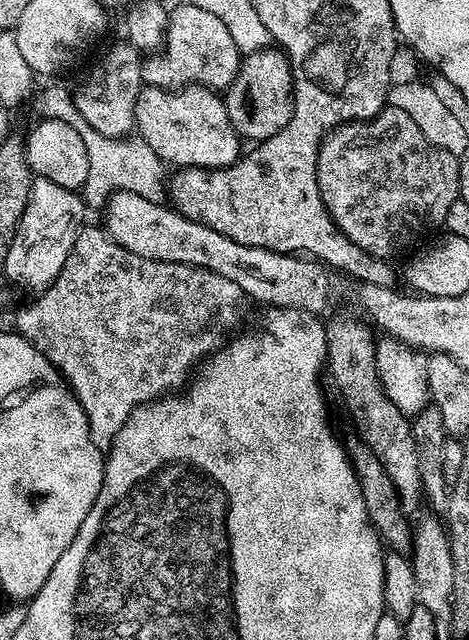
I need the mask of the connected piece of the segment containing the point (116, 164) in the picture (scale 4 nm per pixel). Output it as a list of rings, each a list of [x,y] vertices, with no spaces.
[[[47,86],[43,91],[41,90],[38,91],[41,112],[39,114],[43,118],[61,120],[62,123],[69,124],[81,136],[82,143],[89,152],[89,176],[81,189],[84,203],[88,207],[106,207],[108,198],[116,190],[135,192],[137,196],[145,196],[154,202],[164,201],[165,174],[163,178],[163,169],[165,169],[165,163],[157,156],[157,152],[153,152],[153,148],[149,148],[149,144],[145,144],[138,136],[126,138],[101,136],[101,132],[97,132],[97,128],[89,128],[81,112],[77,112],[77,104],[70,89],[67,91],[63,86]]]

